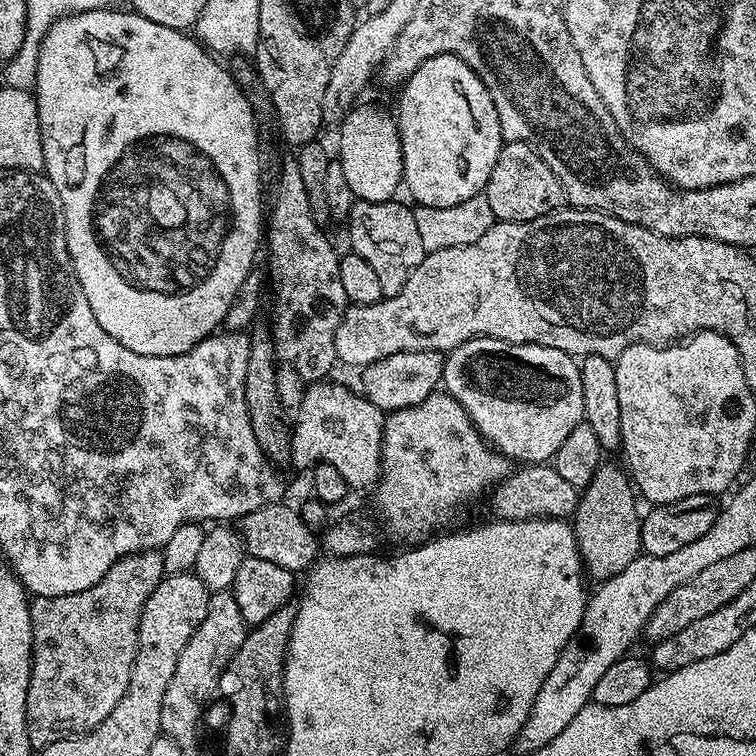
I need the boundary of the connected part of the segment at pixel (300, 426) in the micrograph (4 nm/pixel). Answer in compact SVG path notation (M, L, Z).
M309 383L299 408L295 409L297 424L294 424L292 434L294 461L298 467L307 469L313 458L319 458L325 464L332 464L334 470L342 474L349 489L375 489L380 478L386 412L372 405L363 395L355 392L355 396L346 385L328 383Z

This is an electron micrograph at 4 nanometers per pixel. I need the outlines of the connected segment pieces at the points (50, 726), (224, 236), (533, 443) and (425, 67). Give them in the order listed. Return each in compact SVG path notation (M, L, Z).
M151 548L114 562L110 570L102 574L102 582L94 582L90 590L54 598L37 596L31 601L32 673L26 698L26 722L33 749L45 748L69 736L84 735L118 706L118 698L126 694L130 670L134 666L142 606L165 575L163 551Z
M113 7L90 10L89 12L74 13L70 16L63 16L54 21L41 42L40 53L38 54L37 76L34 85L34 95L38 108L38 122L42 130L42 154L44 155L44 172L48 180L58 190L58 198L62 198L62 210L64 211L64 229L66 230L66 246L74 266L74 274L82 286L82 294L86 294L86 302L90 302L90 310L94 310L94 318L98 318L98 326L110 334L126 350L143 356L177 356L188 352L198 342L205 340L207 336L213 335L223 325L226 310L234 302L242 282L246 282L248 273L253 271L256 260L256 251L262 248L262 229L266 224L266 200L260 197L260 140L256 137L256 123L258 118L251 106L249 97L244 90L236 83L235 75L228 72L219 64L217 57L204 47L199 39L191 40L187 31L171 28L170 26L158 26L158 22L150 22L150 18L139 16L137 12L125 10L125 12L114 12Z
M489 336L467 340L447 353L442 388L464 407L466 414L470 414L481 436L496 451L524 466L551 461L570 430L584 419L582 374L577 357L550 346L511 344Z
M438 54L434 58L426 58L414 74L404 81L400 92L400 141L404 155L403 187L408 188L410 195L416 199L419 207L458 206L458 202L466 202L466 198L481 195L488 185L490 170L494 170L494 162L498 162L498 154L506 141L500 133L498 110L494 110L494 98L490 98L490 90L482 86L478 74L462 62L454 54Z

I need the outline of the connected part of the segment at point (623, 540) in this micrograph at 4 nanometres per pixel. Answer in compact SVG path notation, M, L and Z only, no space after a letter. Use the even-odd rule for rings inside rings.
M602 462L590 478L588 485L580 492L580 501L576 503L574 527L576 541L580 551L580 560L584 564L584 572L603 582L622 574L630 562L641 555L640 526L642 512L636 509L637 493L625 469L619 463Z

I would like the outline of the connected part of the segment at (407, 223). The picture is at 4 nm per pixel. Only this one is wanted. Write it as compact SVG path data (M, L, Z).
M395 199L386 202L356 200L346 213L351 251L356 252L358 258L366 258L368 265L374 269L374 274L378 274L378 282L385 297L398 294L398 290L406 286L406 278L422 263L426 255L412 208L396 203Z

